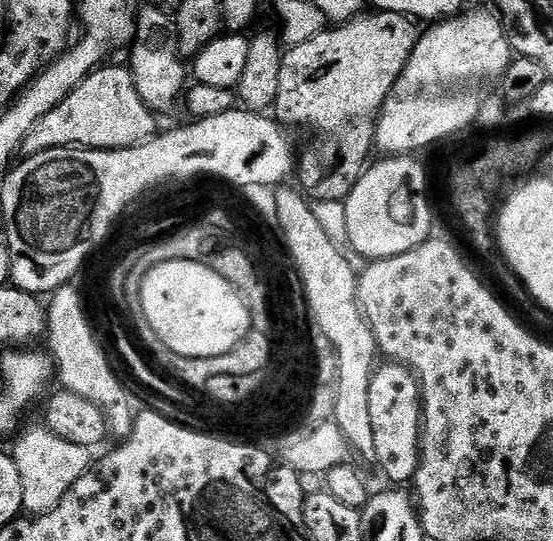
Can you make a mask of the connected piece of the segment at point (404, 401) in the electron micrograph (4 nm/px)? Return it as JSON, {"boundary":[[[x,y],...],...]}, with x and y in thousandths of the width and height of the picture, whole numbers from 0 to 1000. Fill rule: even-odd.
{"boundary":[[[698,669],[669,699],[665,721],[665,767],[673,773],[673,817],[676,819],[675,848],[684,850],[691,872],[707,887],[707,896],[734,898],[747,889],[756,867],[756,815],[763,802],[763,741],[756,721],[756,704],[738,680],[711,669]]]}

